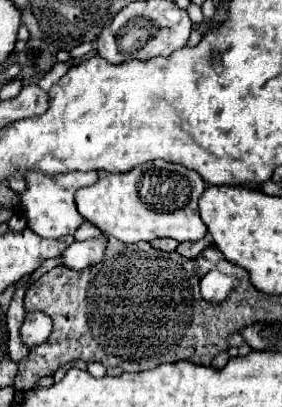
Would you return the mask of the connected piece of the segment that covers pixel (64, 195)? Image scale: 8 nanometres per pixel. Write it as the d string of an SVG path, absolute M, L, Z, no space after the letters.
M40 172L26 174L26 190L20 194L20 214L26 212L26 222L32 232L44 238L60 238L66 234L74 234L84 218L78 214L74 204L74 192L82 186L92 186L98 180L96 172L68 172L46 176Z

